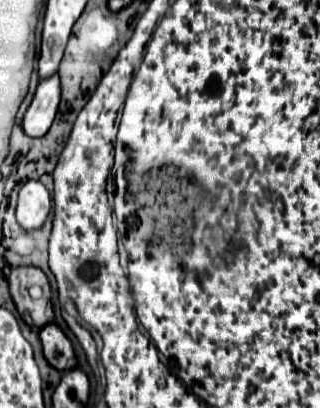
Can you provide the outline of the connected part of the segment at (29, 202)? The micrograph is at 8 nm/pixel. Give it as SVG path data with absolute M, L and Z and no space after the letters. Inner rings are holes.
M28 180L18 194L16 218L24 230L40 230L52 210L52 198L42 182Z

